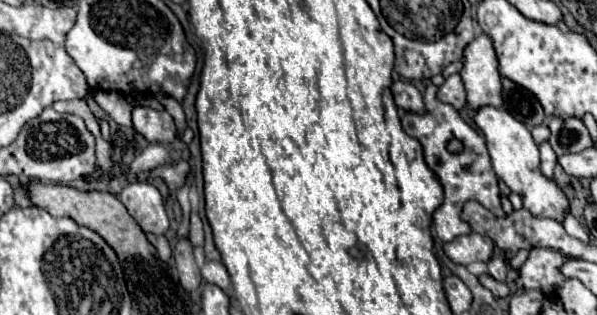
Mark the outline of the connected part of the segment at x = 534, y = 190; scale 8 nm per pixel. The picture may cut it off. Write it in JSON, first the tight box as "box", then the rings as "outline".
{"box":[473,107,569,223],"outline":[[[481,107],[473,119],[487,139],[487,149],[497,177],[523,199],[523,209],[527,209],[533,217],[549,217],[563,223],[565,215],[569,213],[569,199],[553,179],[547,179],[541,173],[539,147],[535,145],[529,129],[521,121],[513,119],[505,109],[495,107]]]}

